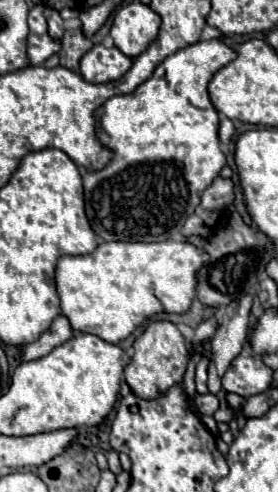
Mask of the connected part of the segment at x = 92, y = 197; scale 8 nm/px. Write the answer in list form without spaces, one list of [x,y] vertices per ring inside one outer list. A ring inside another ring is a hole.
[[[199,41],[199,43],[193,43],[173,55],[169,55],[169,71],[171,71],[171,85],[167,83],[165,79],[165,63],[157,65],[157,69],[153,71],[153,75],[143,81],[133,93],[129,95],[115,95],[111,97],[109,101],[105,101],[97,111],[95,111],[95,119],[99,123],[97,127],[97,139],[109,147],[113,151],[113,159],[99,171],[85,171],[83,173],[83,187],[85,187],[85,209],[87,209],[87,219],[89,219],[89,225],[91,229],[95,231],[95,235],[103,241],[141,241],[141,243],[159,243],[159,241],[167,241],[167,239],[173,239],[173,241],[181,241],[183,235],[181,235],[181,229],[183,229],[183,223],[187,221],[189,215],[195,213],[195,207],[199,205],[199,199],[203,195],[203,191],[213,183],[215,177],[219,177],[221,169],[225,167],[225,155],[221,153],[219,149],[219,137],[217,137],[217,129],[219,129],[219,115],[209,99],[209,93],[207,93],[207,83],[211,81],[211,77],[221,69],[225,67],[229,61],[235,59],[235,51],[229,49],[227,45],[223,45],[221,41]]]

